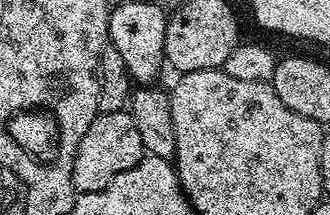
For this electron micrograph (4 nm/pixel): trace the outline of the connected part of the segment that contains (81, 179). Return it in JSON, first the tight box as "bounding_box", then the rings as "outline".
{"bounding_box":[72,110,145,193],"outline":[[[128,110],[101,113],[96,116],[90,129],[86,129],[82,141],[78,141],[78,149],[72,158],[72,183],[80,193],[106,189],[106,185],[110,185],[110,181],[114,181],[118,173],[134,169],[134,165],[138,165],[145,154],[142,137]]]}

